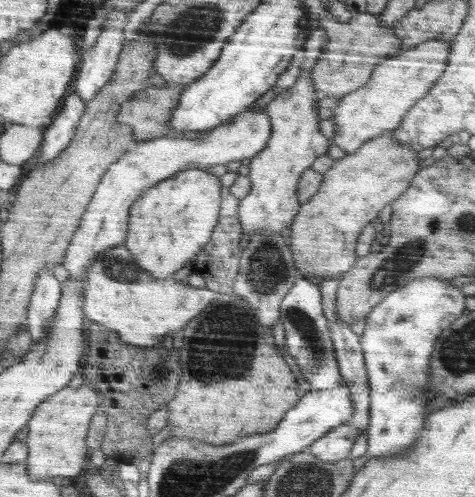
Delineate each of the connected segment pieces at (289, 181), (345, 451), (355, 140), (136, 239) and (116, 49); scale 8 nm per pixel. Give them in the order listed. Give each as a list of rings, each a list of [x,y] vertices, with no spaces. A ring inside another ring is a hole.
[[[324,28],[312,31],[308,36],[307,47],[304,48],[304,61],[296,82],[286,92],[278,93],[265,109],[271,117],[274,130],[264,150],[250,159],[249,179],[252,181],[252,188],[243,198],[240,208],[240,220],[243,229],[247,232],[244,233],[246,241],[248,238],[252,240],[252,235],[256,231],[283,233],[290,230],[302,206],[298,199],[299,180],[303,172],[311,168],[316,158],[328,152],[330,139],[326,138],[318,127],[320,124],[318,98],[316,98],[315,81],[311,78],[311,72],[315,69],[315,64],[328,42],[330,40],[326,40]]]
[[[344,423],[315,440],[305,452],[312,453],[312,456],[319,457],[323,462],[341,461],[350,458],[356,438],[357,430],[351,423]]]
[[[444,37],[430,39],[420,43],[419,46],[399,51],[396,56],[376,64],[368,82],[358,90],[342,97],[334,109],[333,144],[344,149],[347,154],[354,154],[368,140],[400,127],[400,123],[403,122],[408,111],[412,110],[412,106],[428,94],[432,85],[447,69],[451,41],[446,41]]]
[[[202,167],[186,169],[171,179],[156,185],[144,193],[131,212],[131,231],[125,245],[136,255],[141,269],[148,270],[155,278],[165,280],[174,277],[184,266],[196,260],[197,256],[211,242],[220,224],[224,197],[222,178]]]
[[[136,8],[112,11],[102,34],[86,47],[84,64],[81,65],[74,85],[76,92],[82,94],[86,102],[94,100],[100,91],[112,81],[118,69],[118,63],[120,63],[120,55],[128,41],[124,35],[124,28],[128,24],[128,16],[134,10]]]

